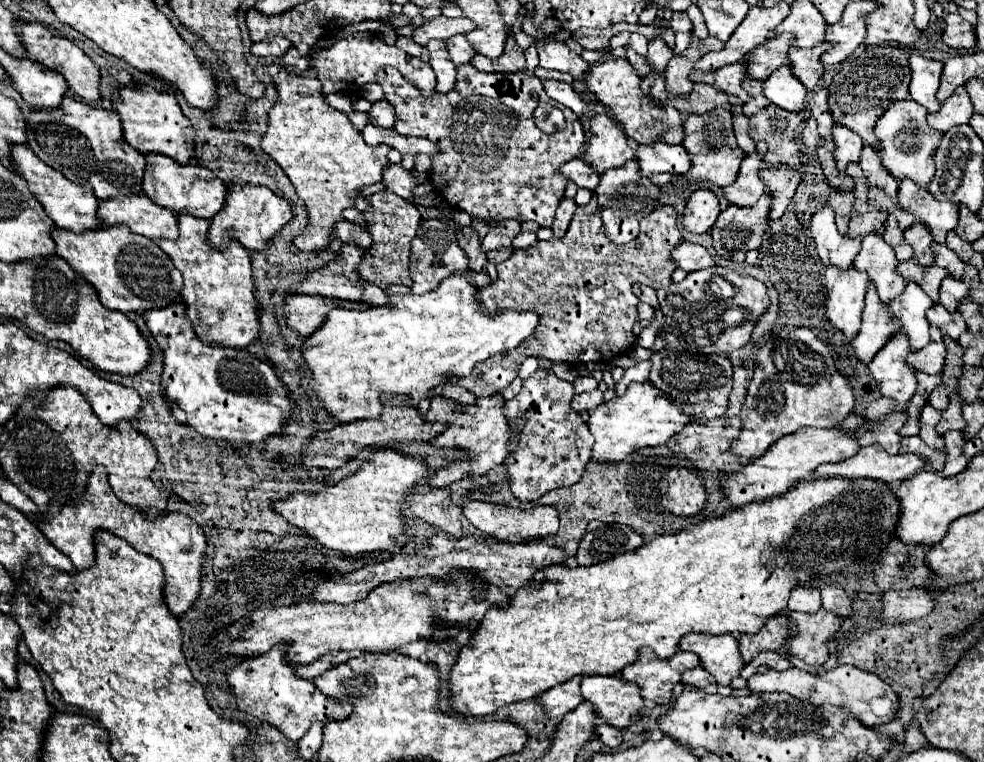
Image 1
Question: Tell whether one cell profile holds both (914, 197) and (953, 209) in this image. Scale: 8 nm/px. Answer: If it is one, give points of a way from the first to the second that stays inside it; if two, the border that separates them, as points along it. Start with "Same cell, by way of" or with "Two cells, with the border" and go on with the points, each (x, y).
Same cell, by way of (942, 221)

